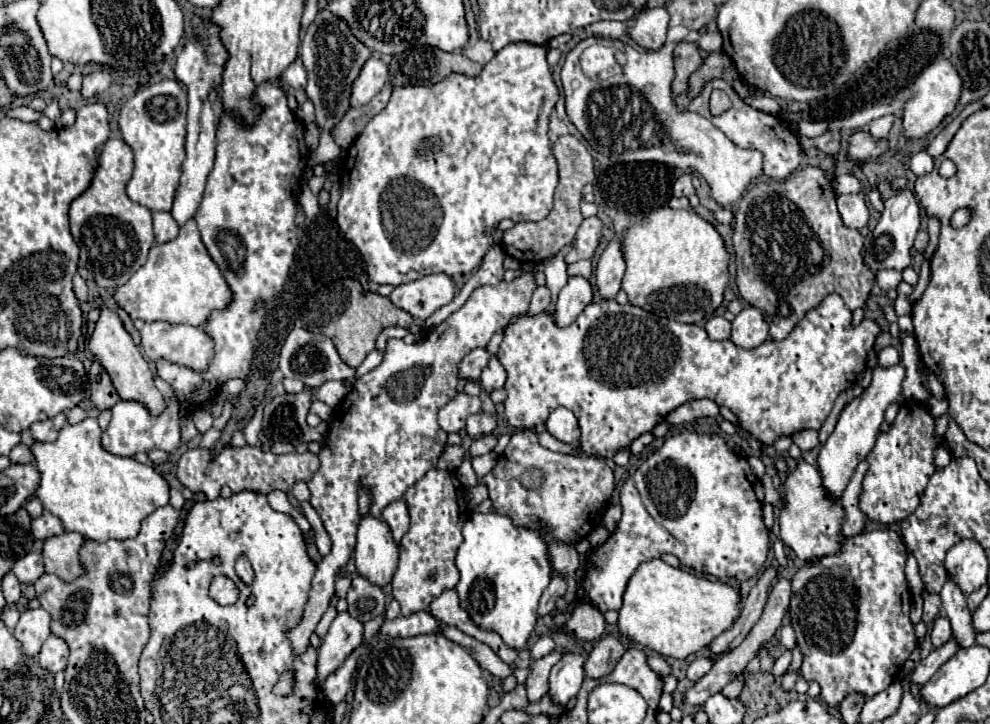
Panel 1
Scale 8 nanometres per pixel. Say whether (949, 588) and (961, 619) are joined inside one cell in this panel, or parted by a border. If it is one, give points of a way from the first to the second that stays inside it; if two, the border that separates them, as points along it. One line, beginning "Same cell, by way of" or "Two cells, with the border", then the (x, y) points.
Same cell, by way of (949, 605)

